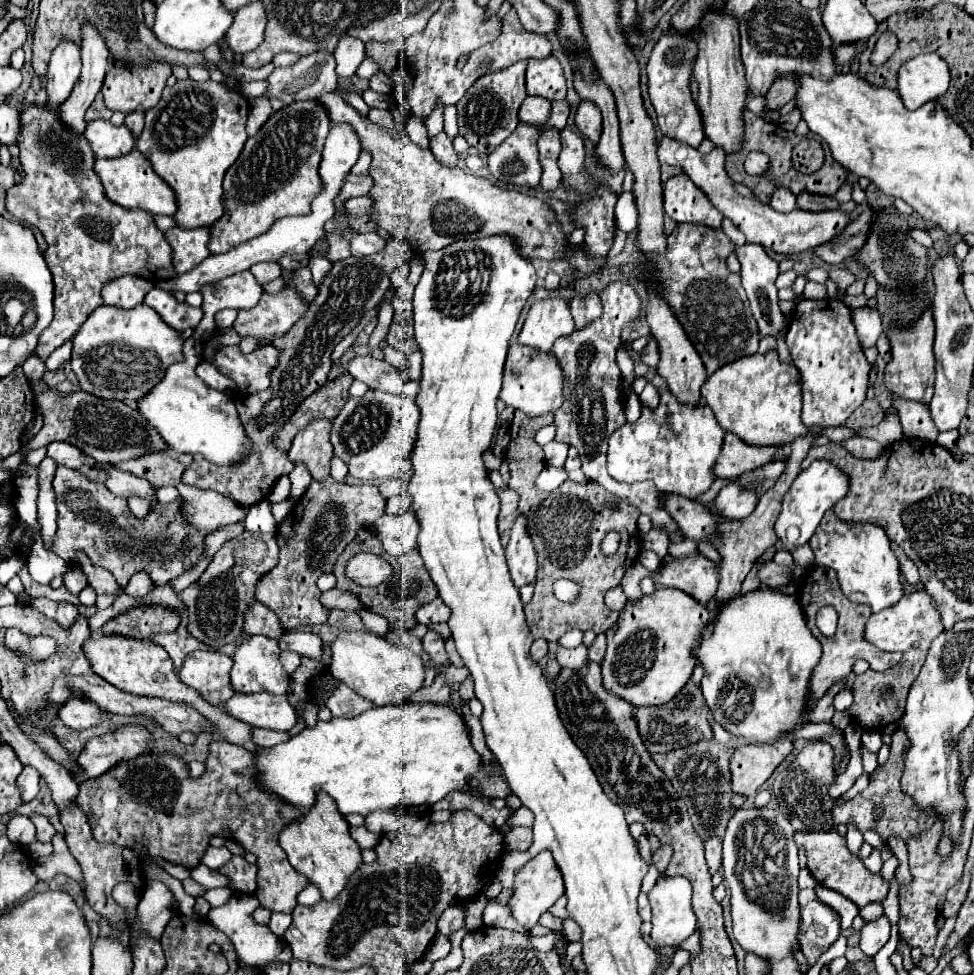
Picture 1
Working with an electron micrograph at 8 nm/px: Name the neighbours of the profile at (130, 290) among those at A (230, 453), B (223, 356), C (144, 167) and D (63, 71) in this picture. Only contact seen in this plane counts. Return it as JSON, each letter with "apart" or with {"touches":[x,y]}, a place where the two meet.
{"A":"apart","B":"apart","C":"apart","D":"apart"}

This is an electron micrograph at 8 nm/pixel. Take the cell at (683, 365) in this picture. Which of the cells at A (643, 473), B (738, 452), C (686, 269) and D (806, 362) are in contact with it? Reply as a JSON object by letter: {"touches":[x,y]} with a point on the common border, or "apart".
{"A":{"touches":[681,402]},"B":"apart","C":{"touches":[683,331]},"D":"apart"}

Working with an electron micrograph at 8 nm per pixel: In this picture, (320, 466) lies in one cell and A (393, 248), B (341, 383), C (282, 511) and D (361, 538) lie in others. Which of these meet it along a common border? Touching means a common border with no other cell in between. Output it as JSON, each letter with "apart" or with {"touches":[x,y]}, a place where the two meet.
{"A":{"touches":[289,457]},"B":{"touches":[305,427]},"C":"apart","D":"apart"}

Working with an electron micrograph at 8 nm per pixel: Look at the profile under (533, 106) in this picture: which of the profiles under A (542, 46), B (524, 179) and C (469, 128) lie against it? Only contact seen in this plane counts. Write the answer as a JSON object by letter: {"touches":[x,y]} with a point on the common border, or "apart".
{"A":"apart","B":{"touches":[529,123]},"C":{"touches":[519,107]}}

